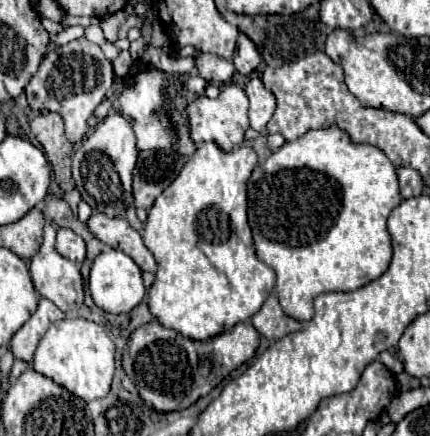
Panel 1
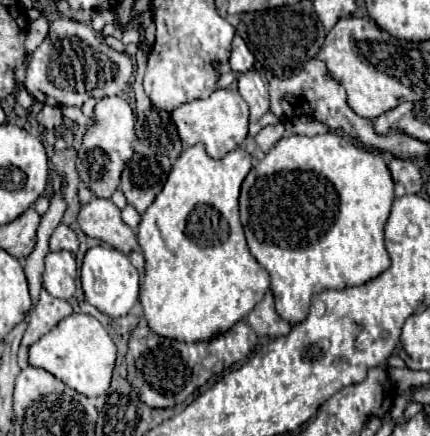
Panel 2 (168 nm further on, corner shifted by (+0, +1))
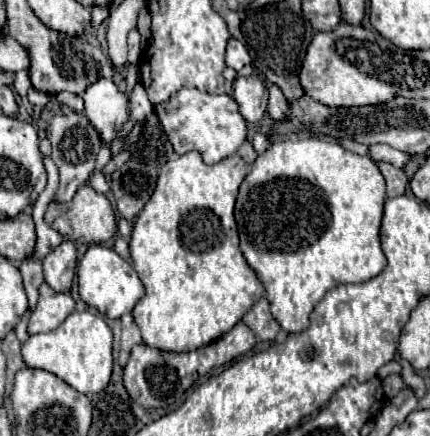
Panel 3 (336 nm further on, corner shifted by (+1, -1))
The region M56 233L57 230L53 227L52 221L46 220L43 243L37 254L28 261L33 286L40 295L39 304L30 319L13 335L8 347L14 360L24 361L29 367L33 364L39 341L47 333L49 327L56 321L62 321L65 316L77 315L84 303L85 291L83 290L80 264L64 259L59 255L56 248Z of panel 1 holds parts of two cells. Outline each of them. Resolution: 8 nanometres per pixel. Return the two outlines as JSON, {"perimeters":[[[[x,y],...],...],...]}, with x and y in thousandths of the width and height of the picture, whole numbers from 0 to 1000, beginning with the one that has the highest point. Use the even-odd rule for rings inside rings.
{"perimeters":[[[[107,505],[100,557],[86,583],[65,599],[67,628],[72,628],[77,656],[81,656],[93,683],[114,686],[114,690],[128,695],[153,725],[179,722],[195,695],[198,679],[186,606],[149,594],[137,585],[130,569],[130,534],[133,528],[123,521],[121,507]]],[[[93,683],[81,718],[26,778],[19,798],[33,826],[56,828],[72,842],[91,782],[123,741],[144,736],[151,725],[153,720],[128,695],[114,686]]]]}

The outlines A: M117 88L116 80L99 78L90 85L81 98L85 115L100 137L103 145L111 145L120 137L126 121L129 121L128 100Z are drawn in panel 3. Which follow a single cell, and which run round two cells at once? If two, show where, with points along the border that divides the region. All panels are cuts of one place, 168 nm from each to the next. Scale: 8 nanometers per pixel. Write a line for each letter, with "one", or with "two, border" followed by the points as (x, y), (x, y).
A: one

